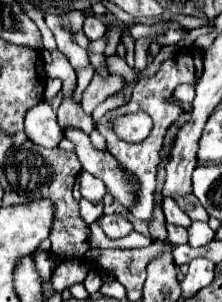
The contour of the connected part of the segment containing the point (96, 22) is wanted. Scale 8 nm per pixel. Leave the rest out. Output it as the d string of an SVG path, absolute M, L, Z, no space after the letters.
M87 17L85 23L83 23L83 31L87 35L89 41L95 41L95 39L101 39L105 35L105 23L99 19L99 17Z

